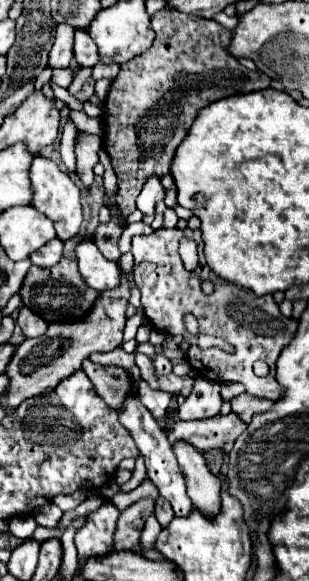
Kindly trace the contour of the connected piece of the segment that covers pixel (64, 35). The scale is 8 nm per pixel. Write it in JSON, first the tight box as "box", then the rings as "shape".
{"box":[50,24,74,70],"shape":[[[58,24],[56,28],[56,40],[54,46],[50,50],[50,68],[58,70],[58,68],[68,68],[70,60],[72,60],[72,36],[74,36],[74,28],[68,24]]]}

